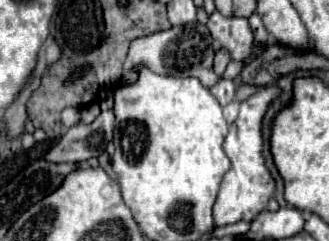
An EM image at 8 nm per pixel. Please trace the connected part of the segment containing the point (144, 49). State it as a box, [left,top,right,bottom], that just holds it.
[122,22,218,88]

